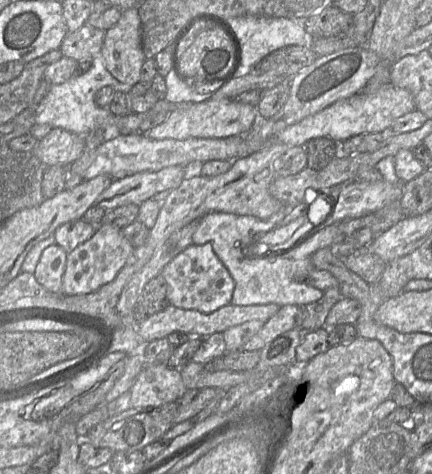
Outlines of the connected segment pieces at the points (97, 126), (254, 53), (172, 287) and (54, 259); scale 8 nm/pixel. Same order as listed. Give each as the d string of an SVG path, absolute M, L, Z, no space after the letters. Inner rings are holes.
M99 53L98 55L94 56L92 58L91 61L91 67L89 68L88 71L86 71L85 73L82 74L75 74L74 76L72 76L69 80L67 80L64 83L61 84L52 84L52 86L50 87L47 95L44 97L44 99L42 100L42 102L39 104L39 106L37 107L37 111L36 111L36 116L35 116L35 121L36 123L40 123L40 124L46 124L48 126L50 126L51 128L62 128L64 130L67 130L71 133L75 133L78 134L80 136L84 136L84 146L85 146L85 135L87 135L87 133L89 133L90 131L103 131L105 133L105 140L108 139L109 137L116 137L118 135L129 135L129 134L118 134L118 130L115 126L114 123L114 115L108 110L107 107L100 107L95 103L94 100L94 96L95 93L102 87L104 86L111 86L114 88L115 91L127 91L127 87L125 87L121 82L119 82L106 68L105 66L105 61L104 58L102 57L102 55Z
M233 17L226 19L236 33L241 47L241 61L236 71L236 77L249 73L255 64L277 49L309 43L310 36L305 30L306 19L284 17Z
M192 244L174 257L162 270L170 305L211 313L231 304L235 282L214 252L211 244Z
M57 244L47 247L36 266L34 276L48 291L62 294L62 279L66 266L67 252Z

